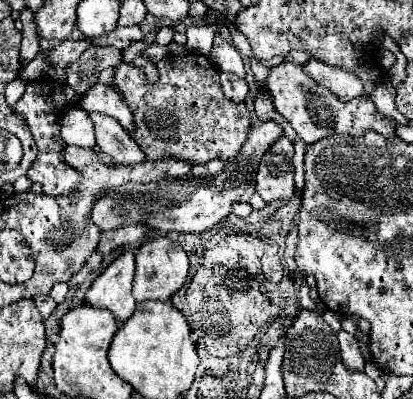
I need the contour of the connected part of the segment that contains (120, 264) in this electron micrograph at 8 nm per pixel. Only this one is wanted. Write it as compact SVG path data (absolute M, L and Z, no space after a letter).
M131 251L121 253L91 285L87 291L87 303L91 307L109 309L117 321L127 321L137 301L131 295L131 283L135 273L135 255Z

